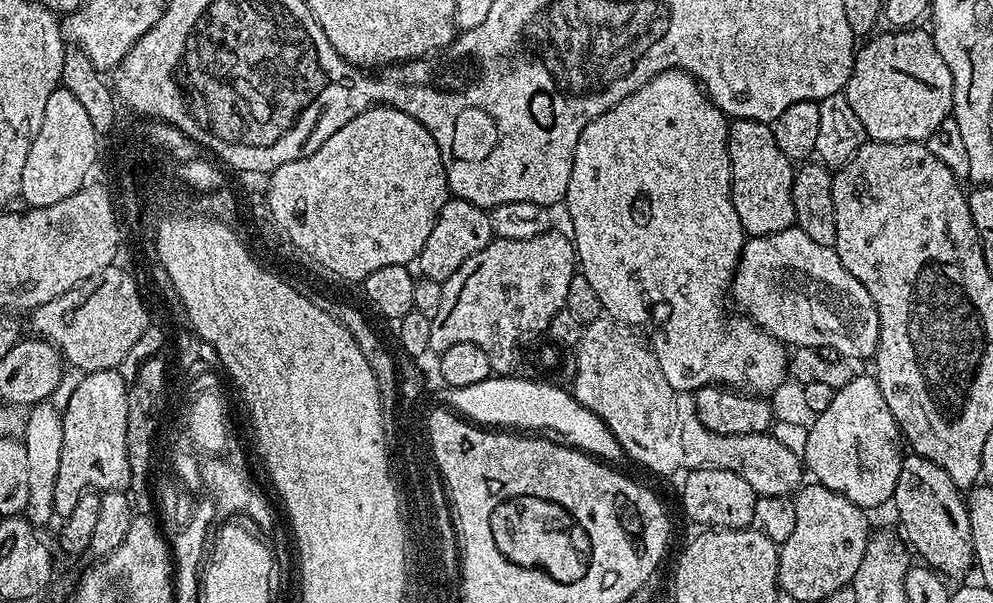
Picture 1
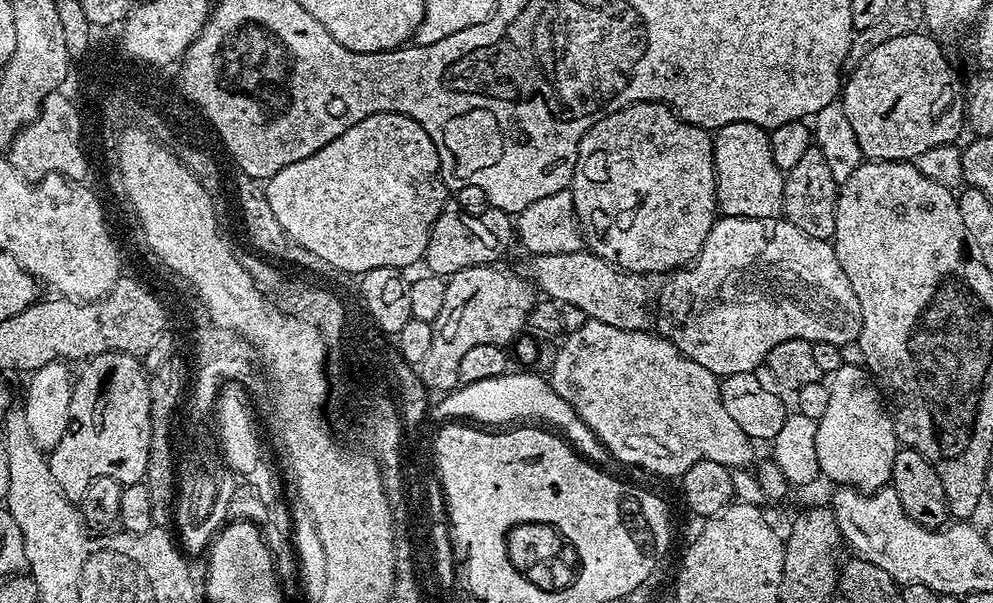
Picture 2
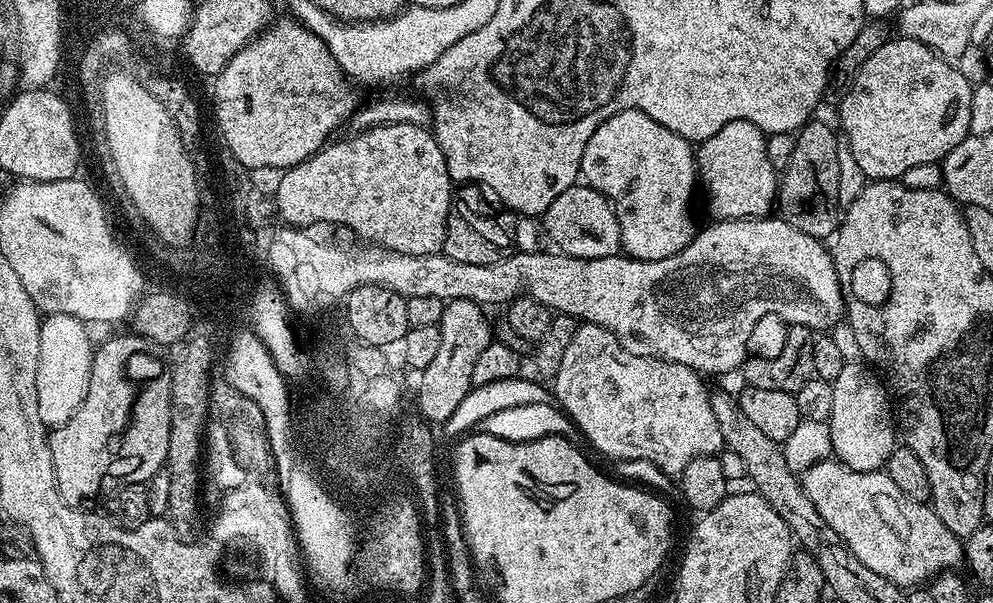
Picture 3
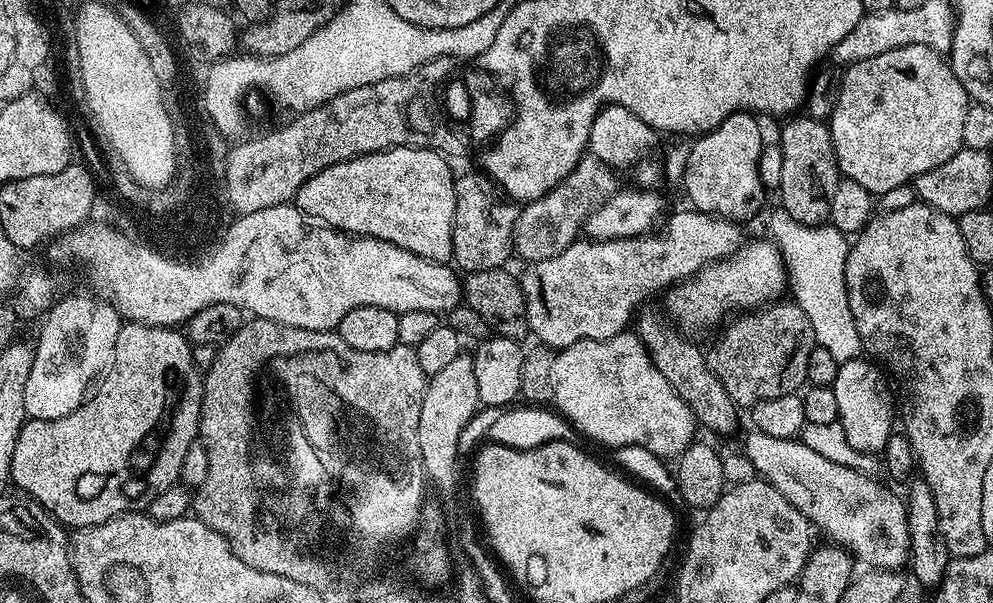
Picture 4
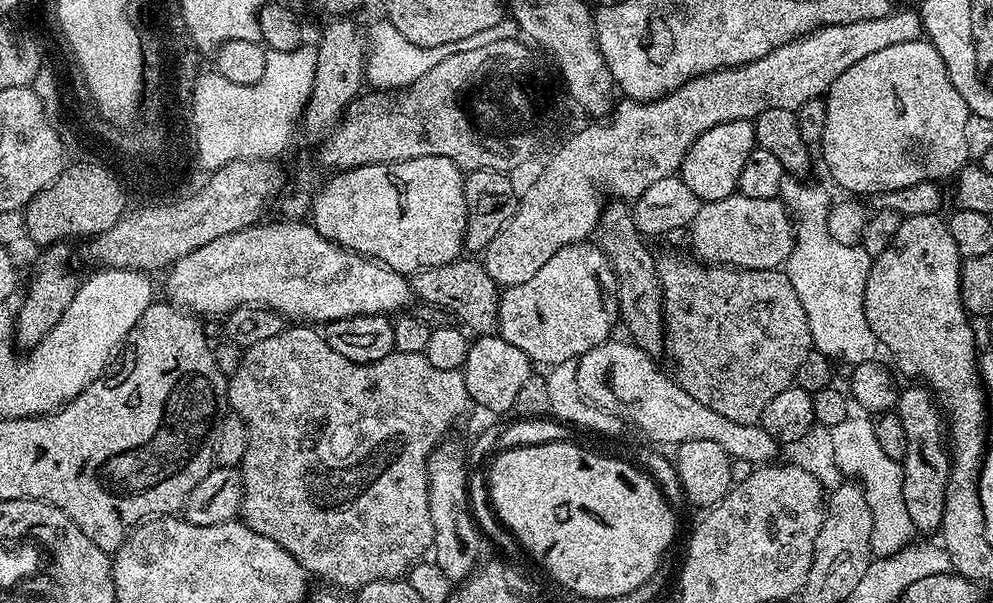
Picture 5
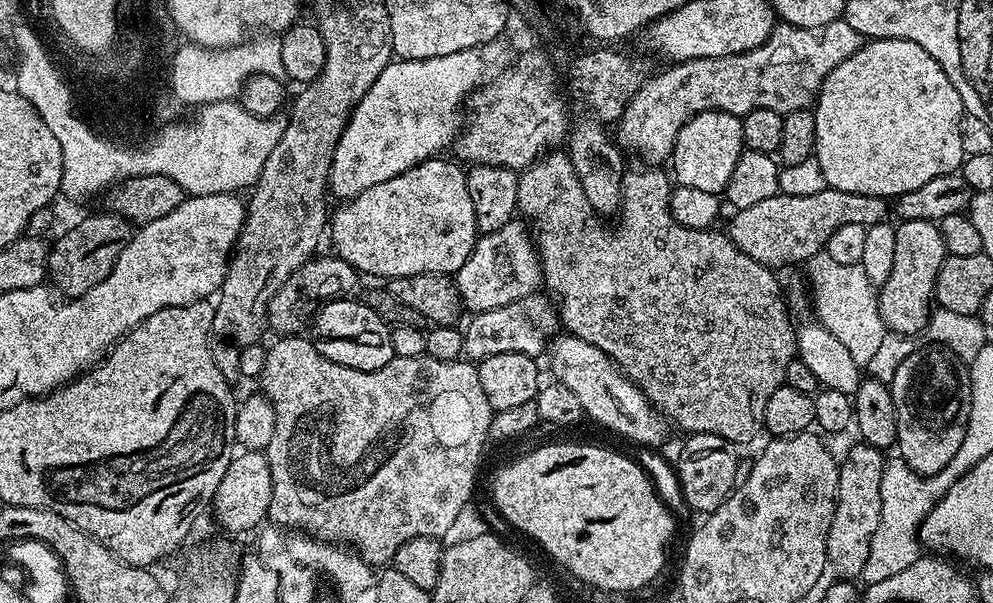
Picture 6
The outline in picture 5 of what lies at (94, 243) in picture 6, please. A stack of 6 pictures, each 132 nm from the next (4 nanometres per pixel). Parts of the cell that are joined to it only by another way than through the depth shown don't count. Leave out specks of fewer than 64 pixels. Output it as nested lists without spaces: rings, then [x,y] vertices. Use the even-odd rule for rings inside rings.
[[[67,243],[50,244],[43,249],[44,252],[36,260],[36,273],[28,284],[28,293],[20,304],[20,309],[15,309],[15,347],[22,350],[33,350],[58,326],[62,314],[66,314],[66,306],[74,302],[74,294],[80,288],[81,277],[72,273],[72,260],[68,257]]]

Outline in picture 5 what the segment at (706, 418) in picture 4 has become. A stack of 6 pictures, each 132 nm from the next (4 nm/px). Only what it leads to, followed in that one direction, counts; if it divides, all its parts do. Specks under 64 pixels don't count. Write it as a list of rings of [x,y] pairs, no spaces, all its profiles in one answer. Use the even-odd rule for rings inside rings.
[[[609,202],[604,205],[604,212],[600,215],[600,223],[594,233],[595,243],[603,250],[604,255],[608,257],[612,271],[614,273],[614,281],[620,287],[620,312],[618,308],[618,316],[624,319],[624,324],[628,327],[628,332],[635,343],[644,346],[647,340],[656,344],[662,340],[656,332],[652,332],[648,336],[648,320],[652,324],[660,324],[664,318],[664,290],[660,287],[660,273],[658,271],[658,263],[652,257],[652,252],[647,248],[645,237],[641,236],[638,226],[632,217],[631,207],[624,202]]]

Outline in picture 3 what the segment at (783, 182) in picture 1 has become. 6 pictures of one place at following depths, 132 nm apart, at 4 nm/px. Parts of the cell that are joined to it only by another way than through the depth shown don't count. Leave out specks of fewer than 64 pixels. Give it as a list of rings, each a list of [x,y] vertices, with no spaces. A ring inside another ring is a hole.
[[[735,120],[726,122],[718,134],[699,141],[695,149],[696,171],[702,192],[708,195],[708,208],[716,220],[759,220],[773,211],[778,200],[778,170],[770,166],[770,158],[766,158],[766,142],[768,136],[754,122]]]

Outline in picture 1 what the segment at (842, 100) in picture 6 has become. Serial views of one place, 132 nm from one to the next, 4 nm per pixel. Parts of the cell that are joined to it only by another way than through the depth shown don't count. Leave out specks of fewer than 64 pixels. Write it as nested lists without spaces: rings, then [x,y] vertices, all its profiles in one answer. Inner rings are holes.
[[[913,26],[907,30],[881,31],[867,41],[865,48],[863,45],[857,51],[843,93],[854,114],[858,114],[858,122],[862,122],[868,140],[924,142],[952,115],[950,66],[942,62],[931,31],[920,30]]]

